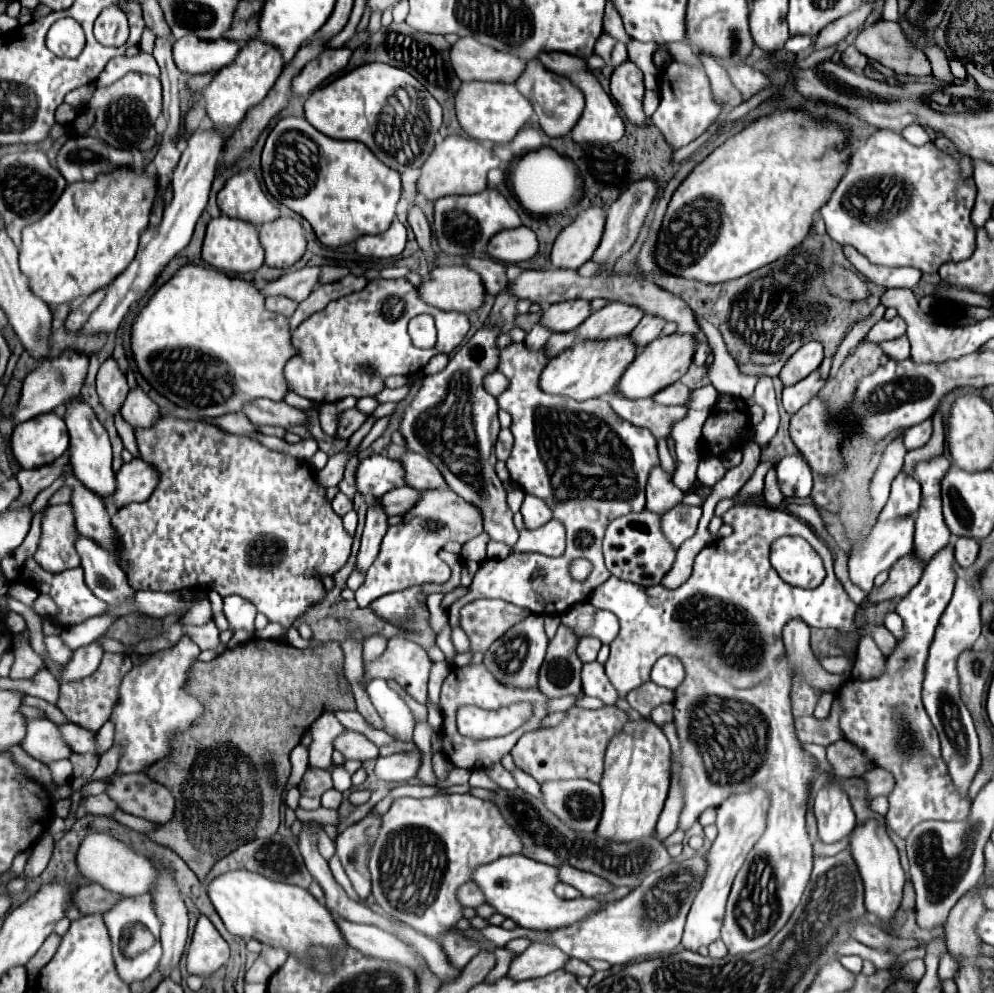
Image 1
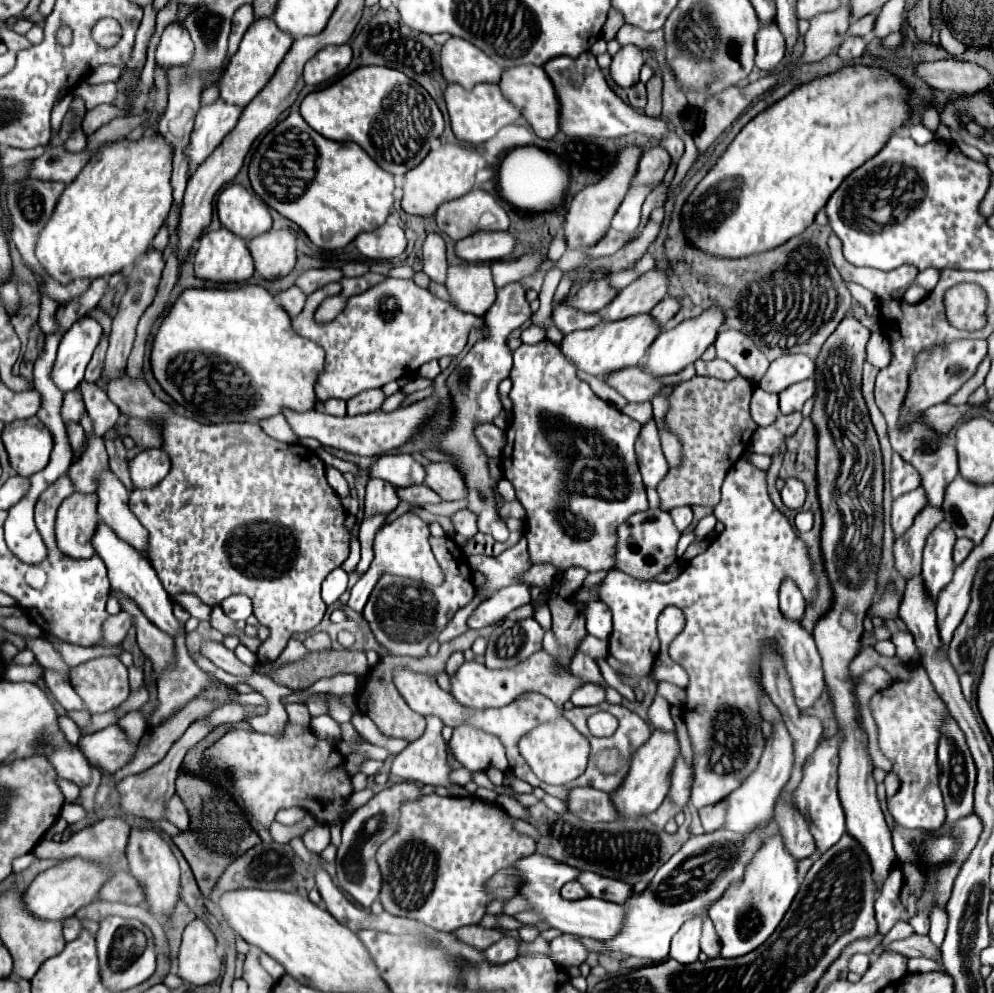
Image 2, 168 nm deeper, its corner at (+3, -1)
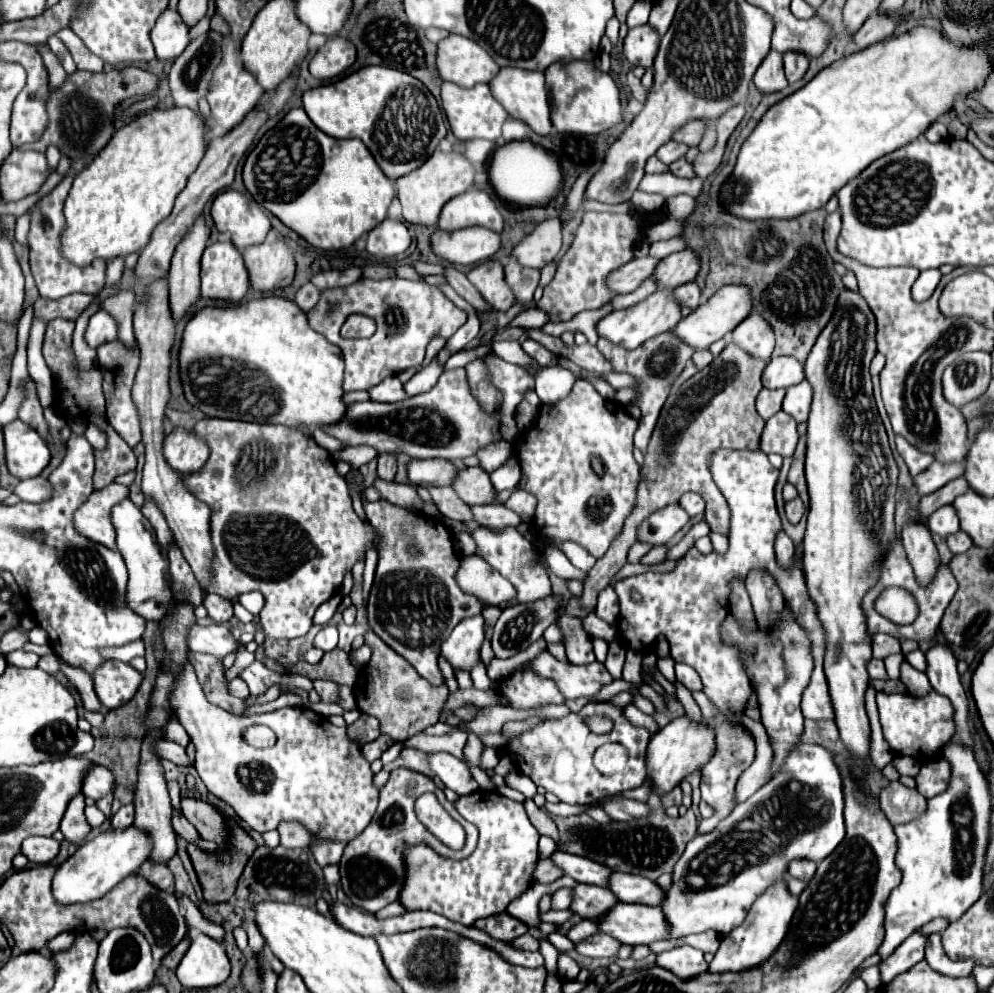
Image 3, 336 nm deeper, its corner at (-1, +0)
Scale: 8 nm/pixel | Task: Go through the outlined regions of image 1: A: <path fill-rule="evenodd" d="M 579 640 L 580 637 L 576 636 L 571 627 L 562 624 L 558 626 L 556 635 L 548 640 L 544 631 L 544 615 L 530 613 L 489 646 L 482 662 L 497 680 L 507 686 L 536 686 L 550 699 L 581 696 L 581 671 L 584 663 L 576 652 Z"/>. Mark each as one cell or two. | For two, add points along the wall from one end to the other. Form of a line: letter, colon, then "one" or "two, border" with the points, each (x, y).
A: two, border (548, 640), (545, 655), (537, 673), (537, 686)

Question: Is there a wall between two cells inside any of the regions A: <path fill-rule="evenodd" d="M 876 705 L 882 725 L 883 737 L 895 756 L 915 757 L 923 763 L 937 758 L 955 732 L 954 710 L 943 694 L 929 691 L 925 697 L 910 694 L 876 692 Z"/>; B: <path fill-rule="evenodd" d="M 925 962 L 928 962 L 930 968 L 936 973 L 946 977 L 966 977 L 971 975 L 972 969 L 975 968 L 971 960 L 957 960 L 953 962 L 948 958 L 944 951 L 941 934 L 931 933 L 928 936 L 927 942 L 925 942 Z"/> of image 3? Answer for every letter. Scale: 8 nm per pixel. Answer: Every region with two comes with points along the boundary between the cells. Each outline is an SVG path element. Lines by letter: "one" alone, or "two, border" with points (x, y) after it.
A: one
B: one

